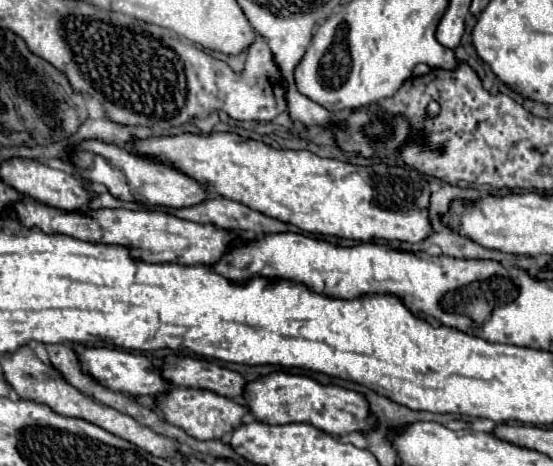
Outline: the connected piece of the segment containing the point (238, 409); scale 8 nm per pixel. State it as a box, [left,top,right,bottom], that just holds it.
[158,388,248,440]

